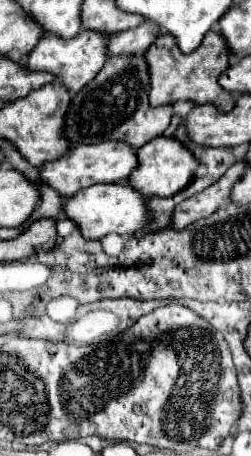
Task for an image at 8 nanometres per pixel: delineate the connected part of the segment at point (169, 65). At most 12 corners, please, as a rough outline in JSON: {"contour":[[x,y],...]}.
{"contour":[[217,31],[179,53],[161,33],[145,51],[149,105],[193,101],[229,111],[217,79],[229,49]]}

